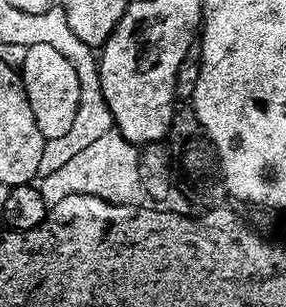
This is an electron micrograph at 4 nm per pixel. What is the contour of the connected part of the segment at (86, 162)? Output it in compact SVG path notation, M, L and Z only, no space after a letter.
M117 130L96 138L96 142L76 153L61 170L41 177L42 197L47 206L68 198L68 194L92 194L104 198L113 204L141 205L147 199L144 182L140 182L140 162L138 161L139 145L128 142Z

